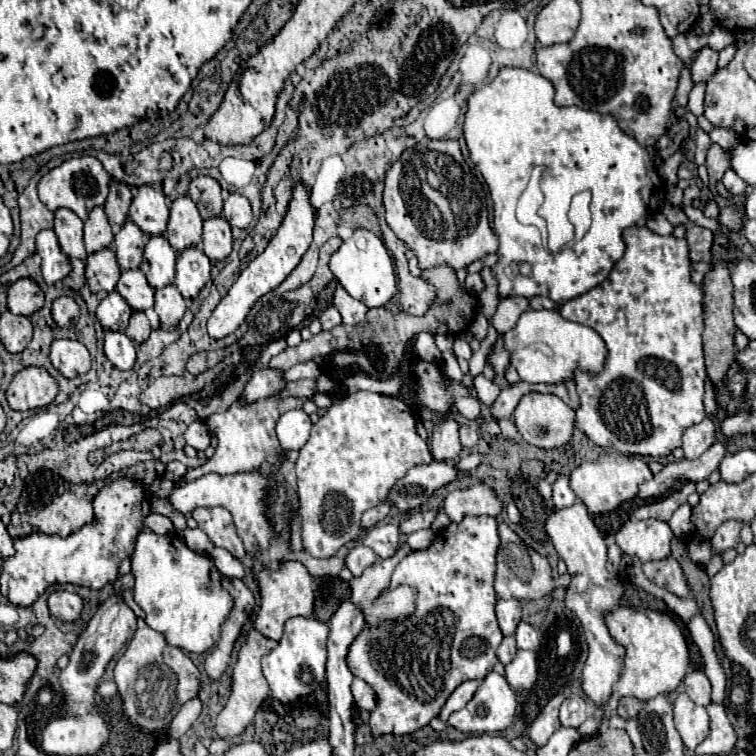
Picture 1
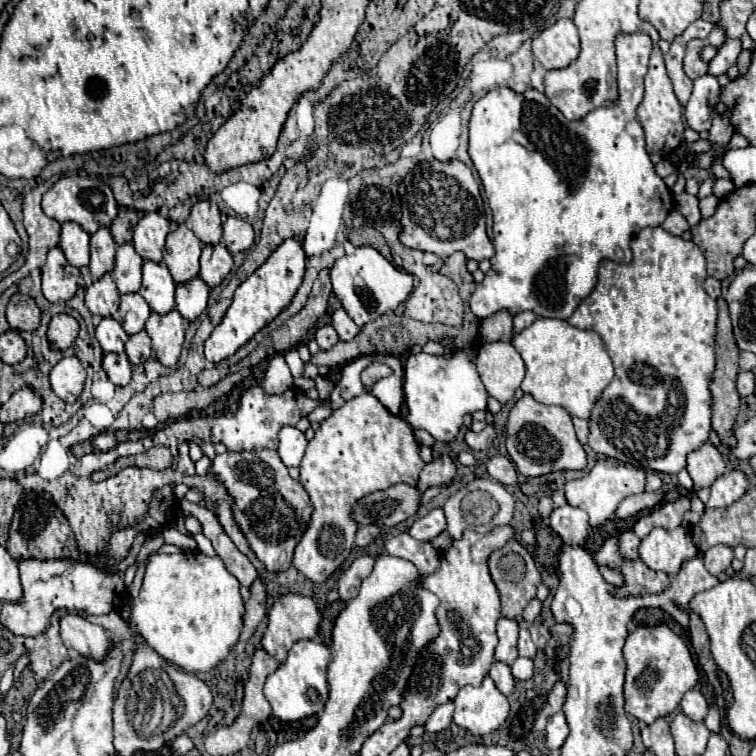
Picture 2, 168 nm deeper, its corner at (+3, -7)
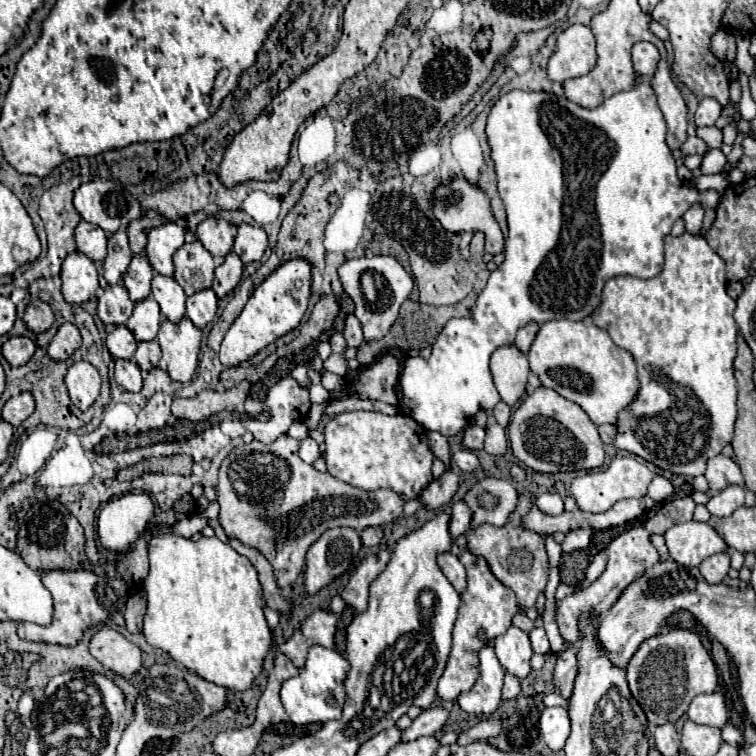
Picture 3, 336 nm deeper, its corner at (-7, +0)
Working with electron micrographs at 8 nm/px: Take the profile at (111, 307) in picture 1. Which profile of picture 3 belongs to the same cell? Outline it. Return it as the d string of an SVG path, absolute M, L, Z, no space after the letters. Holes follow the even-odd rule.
M118 324L110 328L106 336L106 346L112 358L132 358L136 352L136 338L124 324Z

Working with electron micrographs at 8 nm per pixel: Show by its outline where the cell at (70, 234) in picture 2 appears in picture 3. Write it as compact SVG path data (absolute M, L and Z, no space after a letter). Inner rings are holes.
M82 220L76 226L76 248L94 262L106 258L106 240L106 232L96 224Z

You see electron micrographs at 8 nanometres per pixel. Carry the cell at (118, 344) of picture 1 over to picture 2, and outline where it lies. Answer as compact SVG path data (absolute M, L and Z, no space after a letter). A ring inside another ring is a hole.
M106 353L104 361L102 361L102 369L106 371L108 379L116 385L116 387L124 387L130 383L130 361L126 357L126 353Z

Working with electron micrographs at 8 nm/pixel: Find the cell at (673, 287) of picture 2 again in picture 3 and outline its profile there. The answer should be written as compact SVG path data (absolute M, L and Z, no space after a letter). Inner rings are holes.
M684 232L682 236L666 236L664 238L664 270L654 276L654 278L636 278L636 276L614 276L610 278L606 284L604 284L604 290L602 290L602 302L600 306L592 312L592 322L600 328L604 328L610 338L614 340L616 346L624 348L626 352L632 354L634 362L636 362L636 368L638 368L638 382L640 382L640 390L638 394L634 396L634 400L622 408L618 412L618 420L614 424L616 428L616 436L614 436L614 446L620 448L620 450L628 450L632 454L638 454L640 458L652 462L654 466L662 468L662 470L670 470L672 474L686 474L686 476L700 476L704 474L704 466L706 466L706 460L720 454L724 444L728 444L732 440L732 432L734 432L734 420L736 420L736 380L734 380L734 372L732 372L732 360L736 356L736 334L738 334L738 326L734 322L734 308L736 308L736 300L732 300L728 294L726 294L726 270L724 270L724 260L708 246L708 242L704 240L704 236L700 234L690 234L690 232ZM686 392L692 392L692 396L696 398L696 410L686 410L684 412L684 406L690 408L690 398L686 398L684 394Z

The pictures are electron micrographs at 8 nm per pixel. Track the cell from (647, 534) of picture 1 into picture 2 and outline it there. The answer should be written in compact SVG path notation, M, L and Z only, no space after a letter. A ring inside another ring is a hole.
M654 529L640 543L640 559L654 571L676 575L682 565L698 555L688 529Z

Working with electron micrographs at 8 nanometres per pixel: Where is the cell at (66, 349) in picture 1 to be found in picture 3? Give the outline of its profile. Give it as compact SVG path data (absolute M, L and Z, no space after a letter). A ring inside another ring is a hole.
M74 362L64 378L70 400L80 408L86 410L92 406L100 392L100 374L90 362Z

